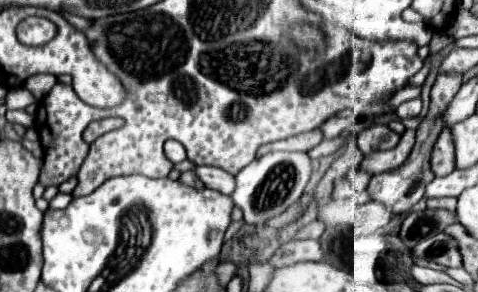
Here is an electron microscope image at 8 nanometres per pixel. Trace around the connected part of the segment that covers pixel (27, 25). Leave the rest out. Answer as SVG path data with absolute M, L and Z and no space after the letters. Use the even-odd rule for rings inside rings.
M30 16L22 20L16 28L18 40L29 46L44 46L56 36L56 32L58 32L56 24L52 24L46 18L38 18L38 16Z

